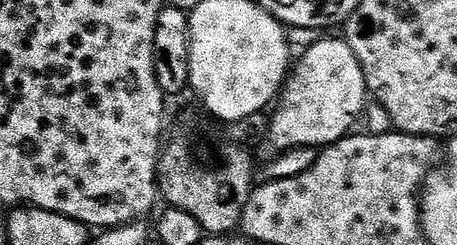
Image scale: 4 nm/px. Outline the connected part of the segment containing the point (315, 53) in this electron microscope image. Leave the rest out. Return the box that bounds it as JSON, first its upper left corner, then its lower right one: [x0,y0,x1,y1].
[269,36,369,150]

